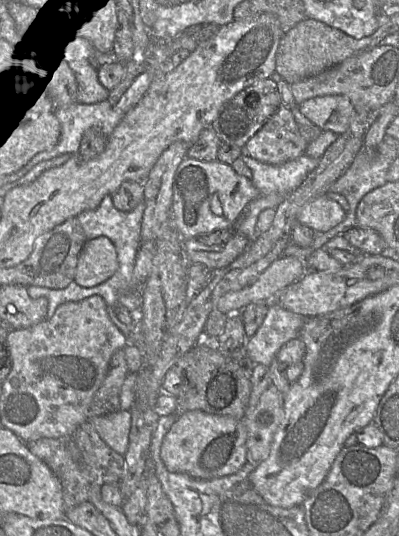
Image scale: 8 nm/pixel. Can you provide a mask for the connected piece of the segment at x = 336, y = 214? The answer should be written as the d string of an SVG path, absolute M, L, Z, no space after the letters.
M321 195L303 206L296 220L316 233L323 233L340 224L345 216L346 212L337 202Z

